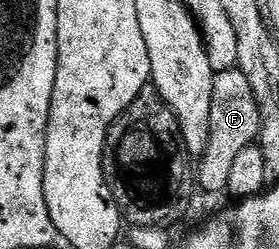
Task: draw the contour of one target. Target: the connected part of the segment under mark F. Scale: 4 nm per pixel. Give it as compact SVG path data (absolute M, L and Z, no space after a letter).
M239 69L215 74L213 81L210 139L201 156L202 163L200 161L198 165L197 182L201 190L218 195L227 188L230 169L237 155L259 138L260 109L249 80Z

